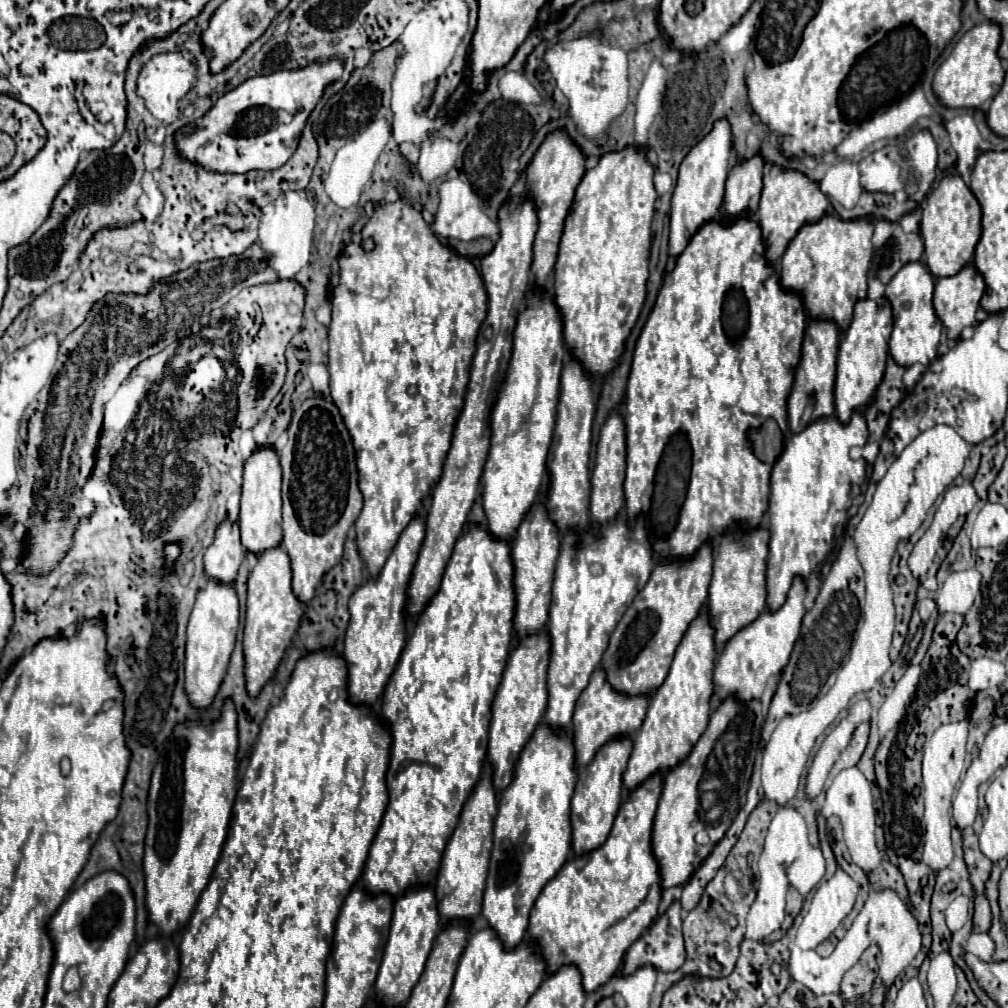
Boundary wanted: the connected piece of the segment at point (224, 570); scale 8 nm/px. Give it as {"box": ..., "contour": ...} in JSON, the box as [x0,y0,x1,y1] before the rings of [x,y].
{"box":[205,519,245,583],"contour":[[[223,519],[215,529],[213,543],[205,551],[205,573],[209,577],[225,579],[225,583],[231,583],[237,577],[237,569],[243,563],[243,557],[245,557],[245,549],[241,547],[241,541],[239,541],[239,523]]]}

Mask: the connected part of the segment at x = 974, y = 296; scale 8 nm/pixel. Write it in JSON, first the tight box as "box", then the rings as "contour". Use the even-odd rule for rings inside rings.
{"box":[935,265,985,339],"contour":[[[965,265],[951,277],[939,277],[935,283],[935,311],[949,331],[949,339],[959,339],[965,327],[975,325],[975,311],[985,293],[983,275],[975,265]]]}

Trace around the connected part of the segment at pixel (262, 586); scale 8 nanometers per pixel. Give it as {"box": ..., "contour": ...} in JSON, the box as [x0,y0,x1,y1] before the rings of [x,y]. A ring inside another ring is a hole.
{"box":[245,545,305,695],"contour":[[[277,545],[257,555],[257,565],[249,575],[249,595],[247,595],[247,617],[245,617],[245,677],[249,683],[249,695],[257,695],[261,687],[269,681],[269,675],[277,669],[285,647],[293,631],[297,631],[303,617],[305,605],[297,599],[291,589],[291,565],[287,551]]]}

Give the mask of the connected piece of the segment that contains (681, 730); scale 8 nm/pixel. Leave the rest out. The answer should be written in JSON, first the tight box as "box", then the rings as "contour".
{"box":[623,607,715,791],"contour":[[[703,607],[703,611],[693,619],[685,637],[681,639],[665,681],[649,697],[647,717],[639,731],[633,735],[633,751],[623,775],[623,785],[627,791],[637,787],[637,783],[645,781],[649,775],[673,767],[681,755],[689,755],[689,747],[693,747],[693,743],[697,743],[701,737],[701,731],[705,731],[713,709],[711,695],[715,657],[715,629],[709,625],[707,607]]]}

